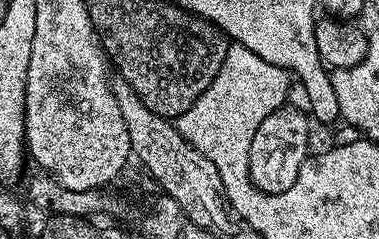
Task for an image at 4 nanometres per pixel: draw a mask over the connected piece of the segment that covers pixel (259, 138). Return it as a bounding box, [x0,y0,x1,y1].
[250,104,311,195]

